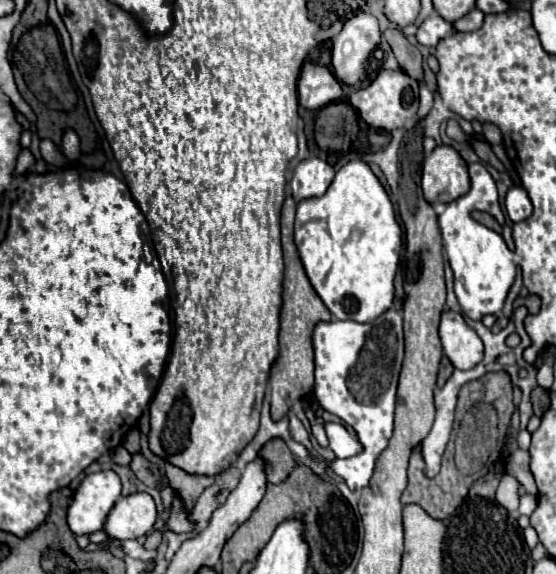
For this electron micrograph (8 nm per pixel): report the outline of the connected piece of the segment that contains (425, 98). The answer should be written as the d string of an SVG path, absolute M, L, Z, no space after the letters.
M420 84L420 110L418 110L418 124L424 122L426 114L428 114L430 108L432 108L432 102L434 102L432 92L430 92L424 84Z

